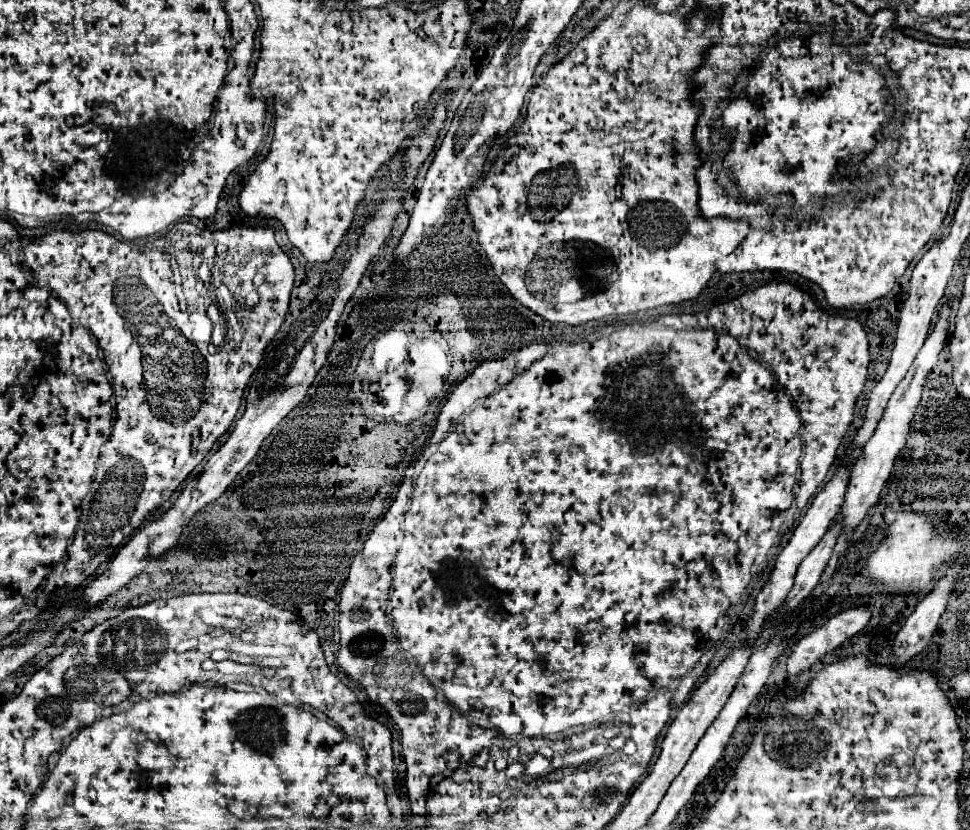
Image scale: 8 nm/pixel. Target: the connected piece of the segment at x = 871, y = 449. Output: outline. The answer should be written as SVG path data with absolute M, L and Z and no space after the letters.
M943 304L943 306L941 306L941 312L939 312L939 318L937 318L937 322L935 322L933 332L927 336L923 348L919 350L919 354L917 354L917 358L913 360L911 368L907 370L905 378L899 382L899 386L897 386L895 392L891 394L891 400L889 400L889 404L887 404L887 408L885 408L885 412L883 412L883 418L879 420L879 426L877 426L877 430L875 430L875 434L871 436L871 440L869 440L869 442L865 444L865 448L863 448L863 450L865 450L865 452L863 452L863 462L859 462L859 466L855 466L855 470L853 470L853 474L851 474L851 482L849 482L849 486L847 486L845 504L843 504L843 508L841 508L839 514L837 514L837 518L843 518L845 528L843 528L843 534L839 536L839 542L837 542L837 546L835 546L835 550L833 550L833 556L831 556L831 560L829 560L829 564L827 564L825 572L823 572L823 580L827 580L827 578L835 572L835 562L837 562L839 554L845 552L847 540L849 540L849 536L851 536L851 530L863 520L863 514L869 510L869 506L873 506L873 504L877 502L881 488L885 486L885 482L887 482L887 478L889 478L889 474L891 474L891 468L893 468L893 462L895 462L897 454L899 454L899 452L903 450L903 446L907 444L911 420L913 420L913 416L915 416L915 412L917 412L925 378L927 378L927 374L931 372L931 368L937 364L937 356L939 356L939 352L943 350L945 340L947 340L949 312L951 312L949 304Z

